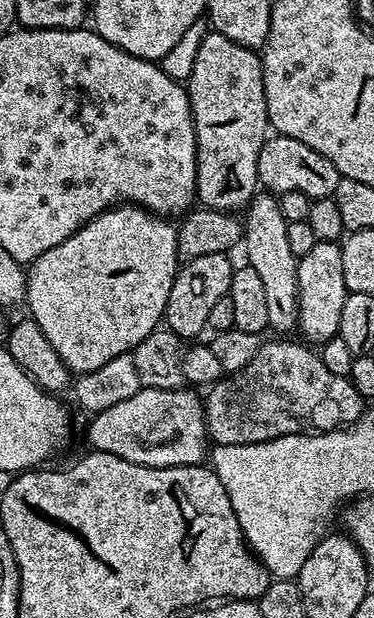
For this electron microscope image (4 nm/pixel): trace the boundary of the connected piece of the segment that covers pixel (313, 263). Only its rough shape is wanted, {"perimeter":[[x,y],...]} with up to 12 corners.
{"perimeter":[[338,242],[298,260],[301,337],[335,337],[347,288]]}

